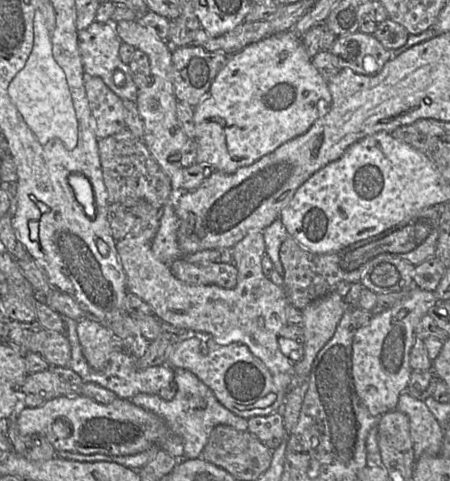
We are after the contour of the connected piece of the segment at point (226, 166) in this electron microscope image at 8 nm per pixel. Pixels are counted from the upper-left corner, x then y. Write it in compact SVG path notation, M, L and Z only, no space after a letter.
M293 30L266 37L228 56L209 90L193 108L193 120L196 132L194 140L197 144L196 163L208 163L215 171L233 173L307 132L327 112L332 97L328 83L306 53L302 36Z

